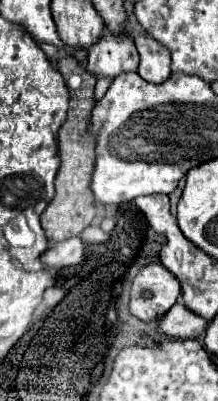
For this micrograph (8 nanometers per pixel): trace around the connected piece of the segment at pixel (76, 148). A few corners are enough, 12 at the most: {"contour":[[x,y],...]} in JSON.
{"contour":[[75,57],[57,63],[79,73],[59,129],[55,199],[41,215],[49,243],[79,235],[95,217],[91,173],[95,77]]}

